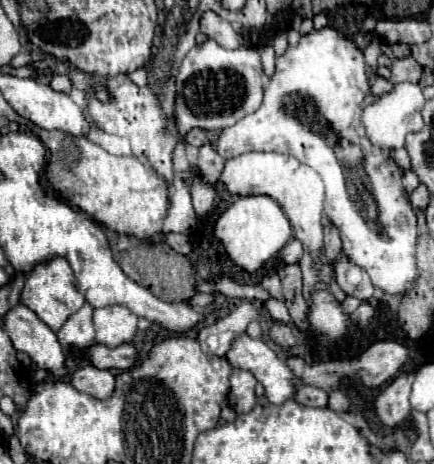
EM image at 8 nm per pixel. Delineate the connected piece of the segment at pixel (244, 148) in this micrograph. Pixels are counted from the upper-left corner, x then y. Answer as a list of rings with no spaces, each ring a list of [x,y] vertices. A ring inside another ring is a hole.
[[[331,26],[321,30],[311,30],[301,36],[297,46],[289,46],[283,56],[275,60],[275,72],[265,86],[263,104],[253,114],[241,118],[237,124],[225,128],[217,138],[217,152],[223,158],[235,158],[251,150],[269,150],[295,156],[319,172],[325,184],[325,214],[329,222],[339,230],[343,242],[343,254],[371,276],[377,290],[393,296],[415,286],[415,240],[417,240],[417,218],[413,218],[413,208],[409,196],[401,184],[403,170],[391,156],[391,150],[373,146],[365,136],[361,122],[363,100],[371,92],[369,68],[363,52],[353,40],[341,36]]]

